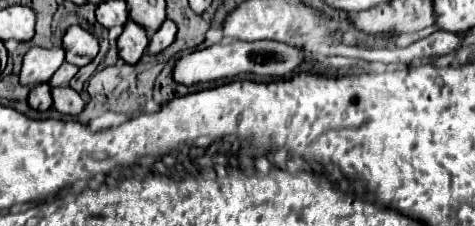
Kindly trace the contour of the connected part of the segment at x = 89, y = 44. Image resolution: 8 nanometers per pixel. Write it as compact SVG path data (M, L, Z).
M70 26L64 34L66 62L74 66L86 66L98 54L98 40L80 26Z

